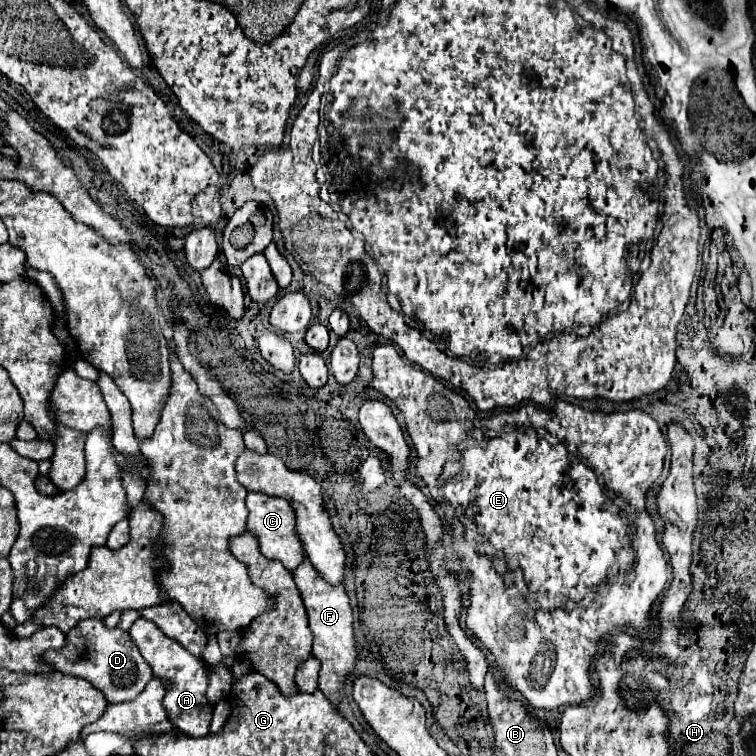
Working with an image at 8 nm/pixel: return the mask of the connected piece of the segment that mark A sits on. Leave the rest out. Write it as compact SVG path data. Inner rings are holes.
M139 618L131 630L131 638L139 646L143 658L153 670L153 676L165 684L165 698L163 706L171 720L171 724L187 736L207 736L211 718L213 718L213 704L207 700L207 686L209 686L209 668L203 660L195 658L187 652L179 642L167 638L151 620Z

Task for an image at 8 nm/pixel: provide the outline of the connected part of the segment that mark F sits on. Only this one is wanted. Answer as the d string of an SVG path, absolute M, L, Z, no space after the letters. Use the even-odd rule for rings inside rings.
M303 560L291 574L293 574L295 586L301 592L301 598L309 616L309 628L313 632L313 656L321 662L319 690L337 706L339 690L343 688L345 676L353 670L355 658L357 658L349 598L341 584L333 586L325 582L325 578L315 570L315 566L309 560Z

